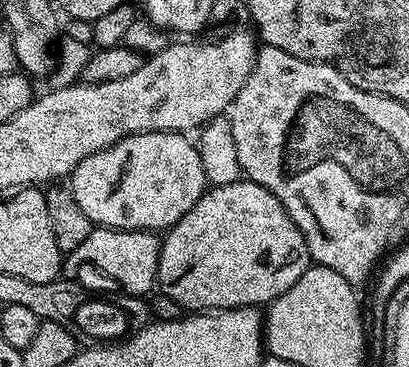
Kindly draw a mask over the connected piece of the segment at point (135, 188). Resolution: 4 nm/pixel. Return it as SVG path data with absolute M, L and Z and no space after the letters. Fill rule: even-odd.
M149 132L124 137L84 158L68 177L68 187L91 225L131 228L134 232L168 230L206 191L208 185L195 141L180 132Z

